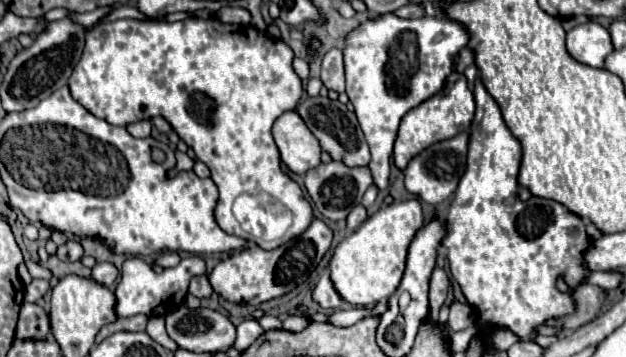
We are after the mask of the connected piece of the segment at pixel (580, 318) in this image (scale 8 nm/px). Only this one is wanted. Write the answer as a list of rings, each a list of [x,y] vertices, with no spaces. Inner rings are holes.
[[[561,277],[559,278],[559,291],[571,294],[576,312],[559,320],[549,319],[545,325],[567,330],[576,330],[581,325],[591,322],[597,316],[601,304],[603,304],[603,298],[605,298],[603,290],[597,286],[591,286],[591,284],[581,284],[571,290]]]

